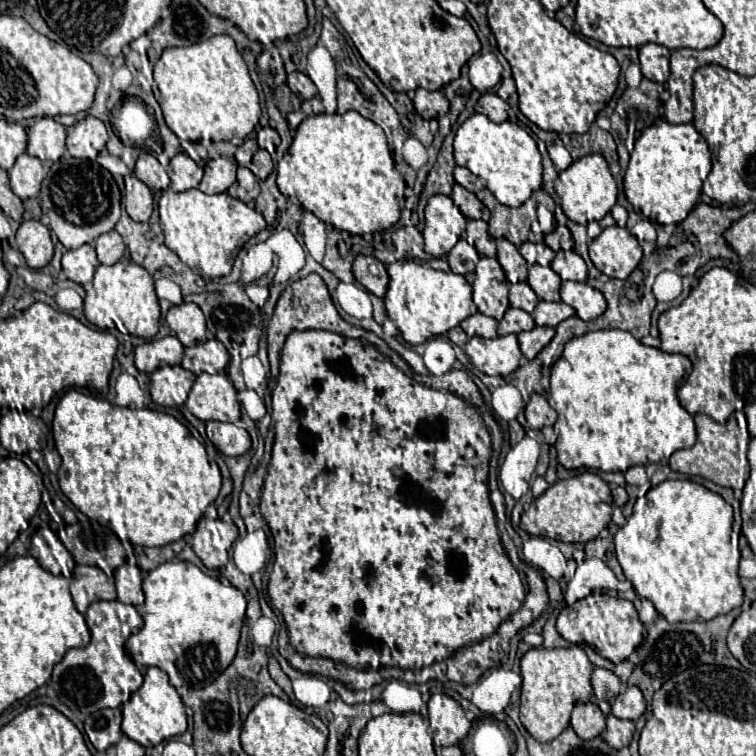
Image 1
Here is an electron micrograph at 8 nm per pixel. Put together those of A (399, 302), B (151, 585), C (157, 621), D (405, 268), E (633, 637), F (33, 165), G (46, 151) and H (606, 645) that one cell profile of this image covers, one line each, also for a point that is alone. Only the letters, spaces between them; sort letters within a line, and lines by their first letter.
A D
B C
E H
F
G

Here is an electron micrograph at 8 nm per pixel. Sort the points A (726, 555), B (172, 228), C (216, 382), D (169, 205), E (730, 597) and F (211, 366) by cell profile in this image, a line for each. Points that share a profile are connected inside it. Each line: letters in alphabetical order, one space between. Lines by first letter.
A E
B D
C
F

